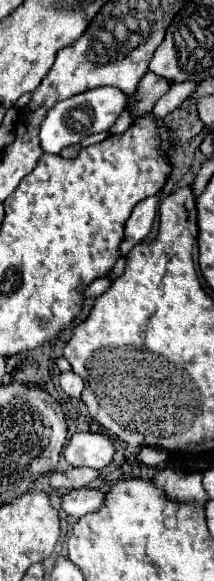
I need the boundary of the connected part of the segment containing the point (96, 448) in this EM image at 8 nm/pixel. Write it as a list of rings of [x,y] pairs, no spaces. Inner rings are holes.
[[[76,432],[64,450],[64,458],[70,466],[88,466],[96,470],[106,468],[112,456],[114,444],[106,436],[94,432]]]

